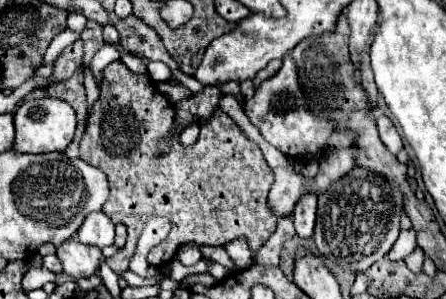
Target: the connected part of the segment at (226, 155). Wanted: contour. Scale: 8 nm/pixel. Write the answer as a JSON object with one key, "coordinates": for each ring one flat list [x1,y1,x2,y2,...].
{"coordinates":[[114,61,104,69,100,97,94,103,86,133,80,141,80,159,106,173,110,183,110,197,102,211,114,223,124,223,127,227,128,236,124,247,116,255,105,259,119,276,128,270,130,259,136,251,140,229,152,217,166,217,172,225,168,237,162,241,162,263,168,263,176,255,176,249,188,241,198,241,200,245,226,245,244,237,250,251,256,253,276,231,278,217,268,207,268,191,274,175,262,157,260,147,256,147,256,143,252,143,224,111,216,111,208,123,200,125,200,137,194,145,182,147,178,137,172,137,170,153,162,155,158,143,172,135,172,127,174,105,158,91,148,75,132,73,122,61]]}

